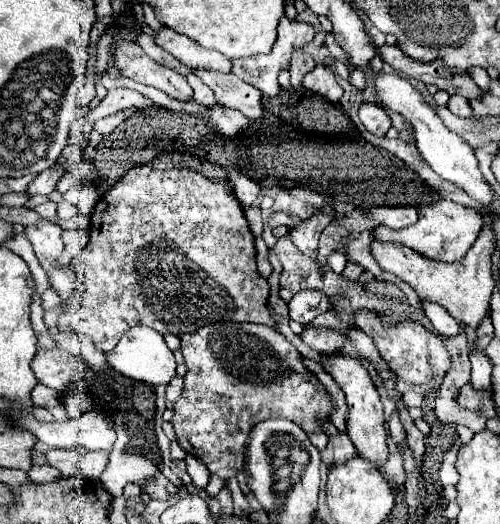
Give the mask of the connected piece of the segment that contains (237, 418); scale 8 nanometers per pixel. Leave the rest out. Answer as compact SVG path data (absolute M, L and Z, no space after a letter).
M219 322L203 326L191 334L181 336L181 352L187 366L187 374L183 376L183 392L179 400L173 404L173 418L171 424L177 434L177 442L181 448L203 464L207 464L211 474L229 480L243 468L245 456L245 440L249 430L267 418L287 418L299 424L309 440L323 450L327 446L327 434L319 426L319 418L329 418L331 414L331 400L327 398L325 388L321 382L303 366L297 350L281 336L277 330L261 324L237 324L237 322Z

